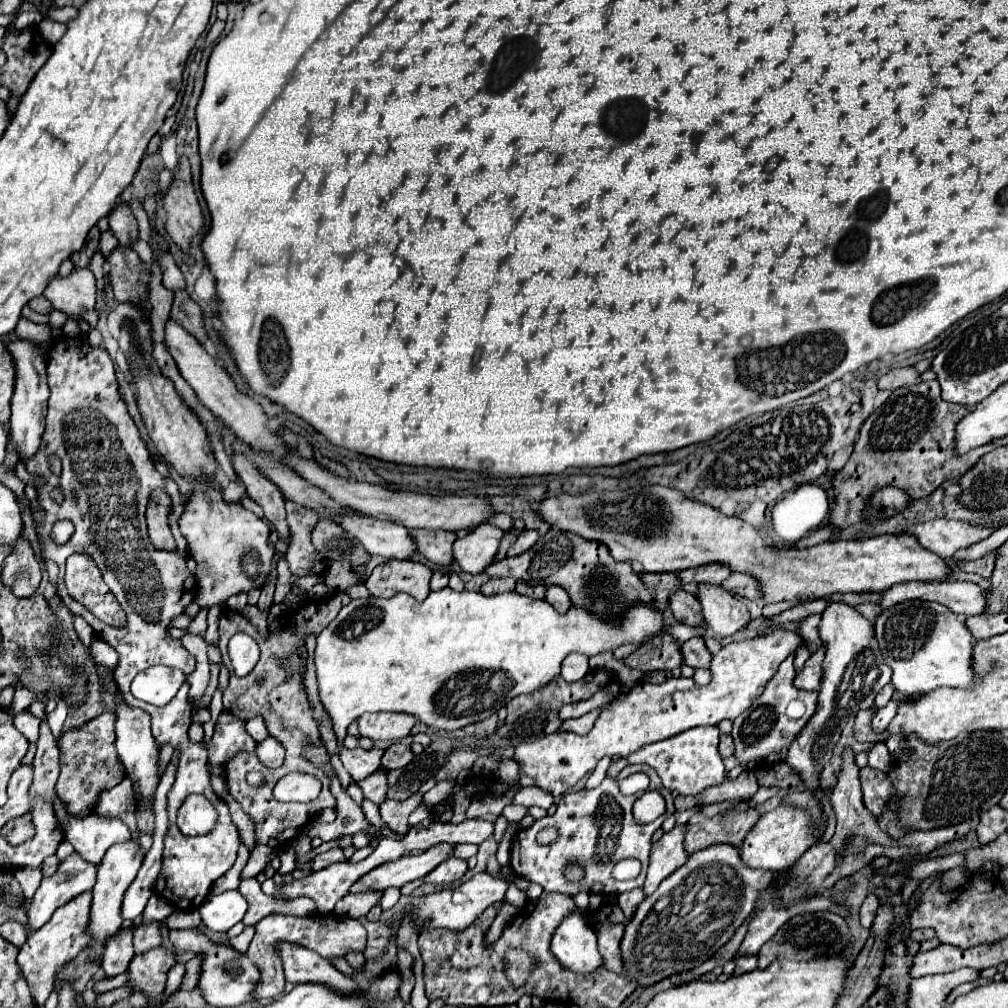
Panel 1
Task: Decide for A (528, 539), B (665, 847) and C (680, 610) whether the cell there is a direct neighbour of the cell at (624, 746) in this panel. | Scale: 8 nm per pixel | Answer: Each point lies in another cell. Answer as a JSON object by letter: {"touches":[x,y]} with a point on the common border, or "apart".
{"A":"apart","B":"apart","C":"apart"}

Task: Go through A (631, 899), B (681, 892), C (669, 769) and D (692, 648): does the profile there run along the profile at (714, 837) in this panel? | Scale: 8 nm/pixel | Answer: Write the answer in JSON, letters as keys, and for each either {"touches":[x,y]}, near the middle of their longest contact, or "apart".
{"A":"apart","B":{"touches":[714,845]},"C":"apart","D":"apart"}

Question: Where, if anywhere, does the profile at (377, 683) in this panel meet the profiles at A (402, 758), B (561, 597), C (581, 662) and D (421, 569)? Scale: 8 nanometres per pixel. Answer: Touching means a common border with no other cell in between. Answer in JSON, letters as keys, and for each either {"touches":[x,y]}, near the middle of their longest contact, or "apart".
{"A":"apart","B":{"touches":[555,608]},"C":{"touches":[568,655]},"D":{"touches":[405,593]}}

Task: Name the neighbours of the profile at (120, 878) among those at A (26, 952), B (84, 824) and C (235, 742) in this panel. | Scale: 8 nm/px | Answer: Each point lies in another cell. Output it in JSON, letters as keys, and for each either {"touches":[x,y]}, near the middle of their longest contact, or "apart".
{"A":{"touches":[89,918]},"B":{"touches":[110,847]},"C":"apart"}

